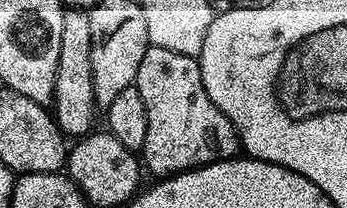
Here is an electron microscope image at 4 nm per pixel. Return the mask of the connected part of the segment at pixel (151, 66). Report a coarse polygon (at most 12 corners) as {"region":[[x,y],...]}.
{"region":[[150,45],[135,85],[154,179],[238,157],[197,58]]}

